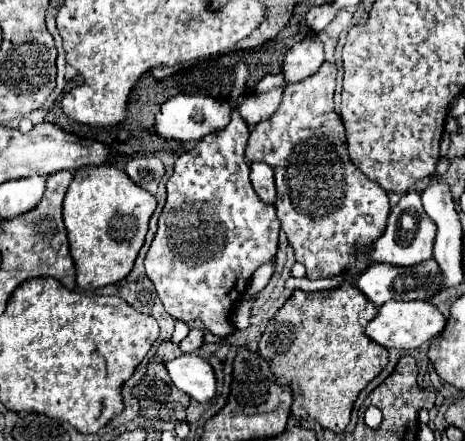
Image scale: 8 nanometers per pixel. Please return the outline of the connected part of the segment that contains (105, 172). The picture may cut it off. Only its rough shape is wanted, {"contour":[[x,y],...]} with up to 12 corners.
{"contour":[[75,171],[63,221],[81,289],[131,271],[155,197]]}

